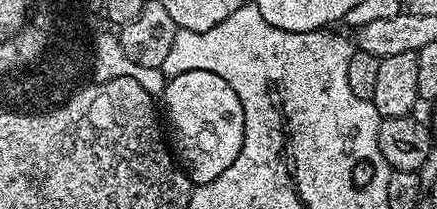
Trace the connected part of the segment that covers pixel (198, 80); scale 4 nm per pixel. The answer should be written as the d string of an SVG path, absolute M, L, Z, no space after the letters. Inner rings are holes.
M187 70L166 79L164 100L163 120L171 140L173 135L175 156L183 165L185 175L197 186L219 178L239 158L243 146L245 119L239 94L219 74L211 74L211 70Z

